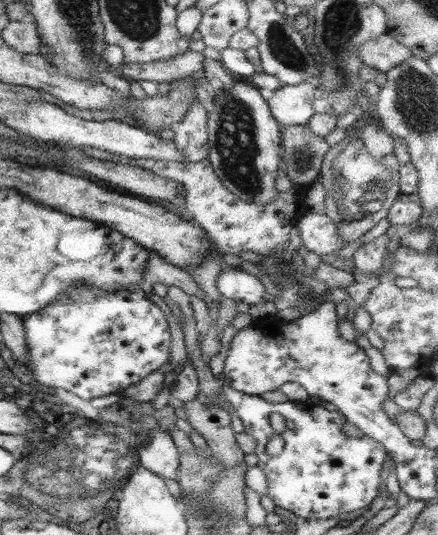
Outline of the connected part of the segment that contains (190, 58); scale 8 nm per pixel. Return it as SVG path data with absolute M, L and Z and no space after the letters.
M192 50L180 53L170 59L152 61L142 64L122 64L120 74L128 79L142 81L172 82L183 78L190 78L203 70L205 56L203 52Z

